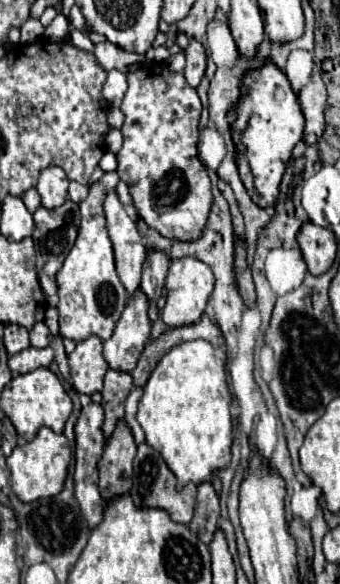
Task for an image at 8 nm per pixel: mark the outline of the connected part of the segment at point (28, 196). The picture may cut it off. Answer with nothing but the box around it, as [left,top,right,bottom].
[21,189,41,213]

